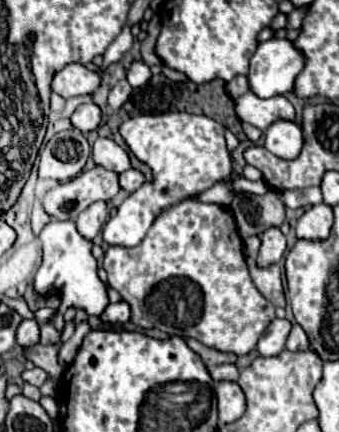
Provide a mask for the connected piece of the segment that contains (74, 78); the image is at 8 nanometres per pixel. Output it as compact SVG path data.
M68 64L54 76L52 90L58 92L62 98L94 94L102 82L102 74L102 70L94 72L82 64Z

